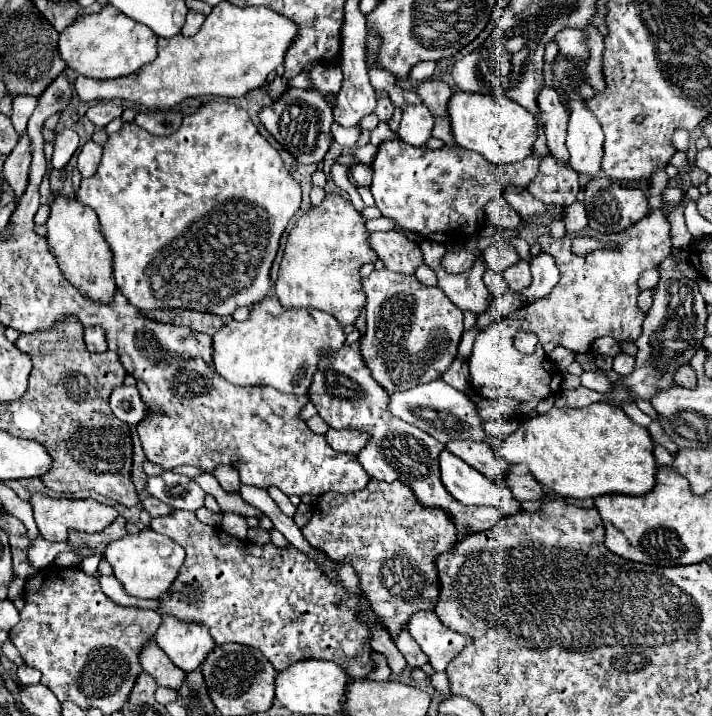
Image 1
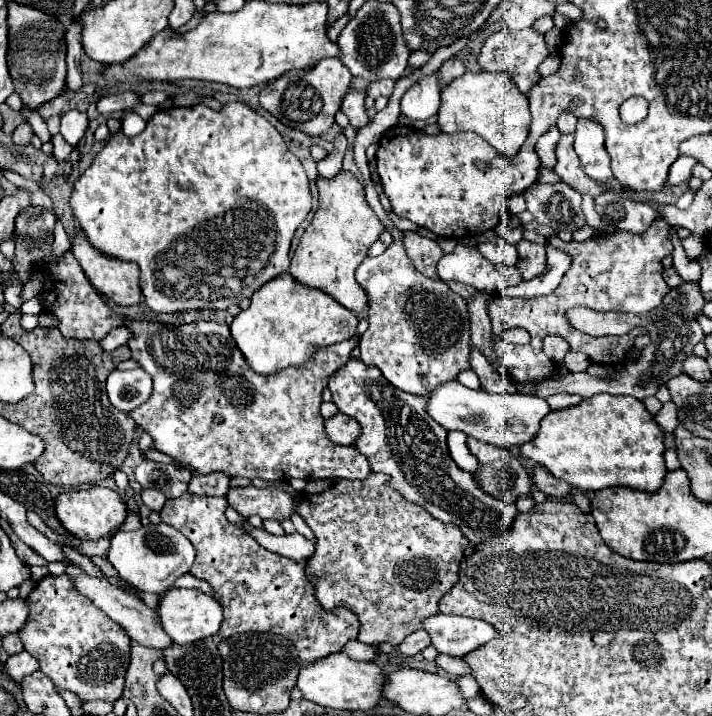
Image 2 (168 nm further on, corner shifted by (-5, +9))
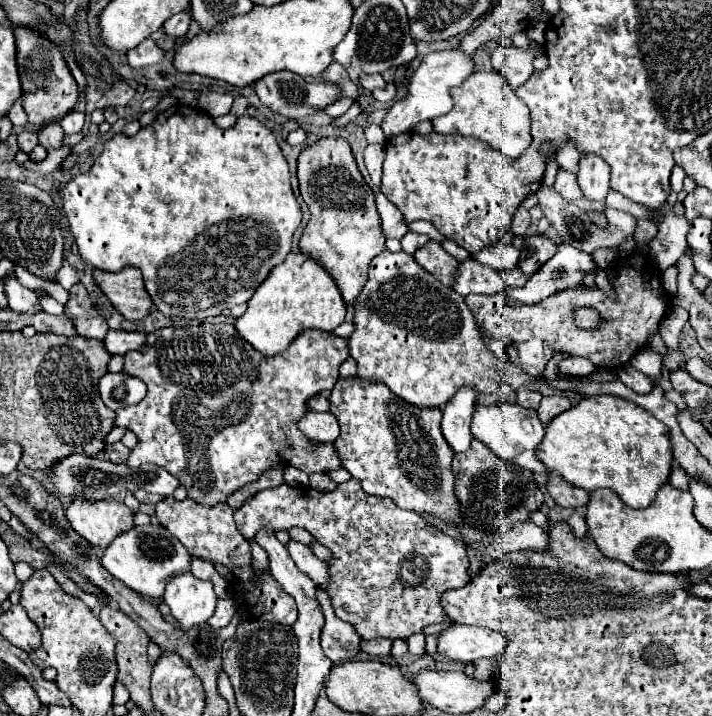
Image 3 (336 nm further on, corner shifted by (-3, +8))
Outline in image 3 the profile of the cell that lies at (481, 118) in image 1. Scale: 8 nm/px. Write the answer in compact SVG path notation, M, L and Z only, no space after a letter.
M497 70L491 72L475 72L471 74L459 88L451 90L453 108L449 114L433 118L433 130L439 134L461 134L477 138L507 158L517 158L529 146L529 110L515 96L513 88L505 82L505 76Z

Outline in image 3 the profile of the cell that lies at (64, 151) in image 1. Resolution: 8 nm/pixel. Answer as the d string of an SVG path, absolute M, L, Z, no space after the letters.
M71 112L69 116L63 116L59 124L65 130L65 134L75 134L75 132L81 132L83 122L85 122L85 114L83 112Z

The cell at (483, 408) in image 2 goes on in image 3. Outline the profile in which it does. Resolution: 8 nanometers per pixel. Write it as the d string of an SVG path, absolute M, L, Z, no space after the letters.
M505 404L505 406L475 406L475 414L473 414L473 422L471 422L471 432L477 440L481 440L483 444L487 444L497 456L501 456L503 460L509 460L521 468L527 468L535 474L549 474L549 468L537 460L535 450L541 444L543 436L545 436L545 428L537 418L535 410L525 410L517 404Z

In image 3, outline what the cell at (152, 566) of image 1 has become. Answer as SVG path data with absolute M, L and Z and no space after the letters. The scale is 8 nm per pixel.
M147 524L147 526L135 526L133 530L119 534L101 556L101 566L113 578L121 580L137 594L149 596L149 598L161 598L169 578L183 574L185 570L191 568L191 554L163 526Z

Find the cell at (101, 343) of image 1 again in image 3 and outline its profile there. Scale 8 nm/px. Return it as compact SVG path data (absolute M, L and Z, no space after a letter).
M109 330L103 344L109 354L127 354L131 350L139 350L147 340L145 332L125 332L125 330Z

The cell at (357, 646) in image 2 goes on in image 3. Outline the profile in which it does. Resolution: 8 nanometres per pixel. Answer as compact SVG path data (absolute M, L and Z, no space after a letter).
M335 612L323 614L323 616L325 616L325 626L321 632L321 646L325 656L331 658L333 662L351 660L353 656L357 656L361 638L353 630L353 626L337 618Z

